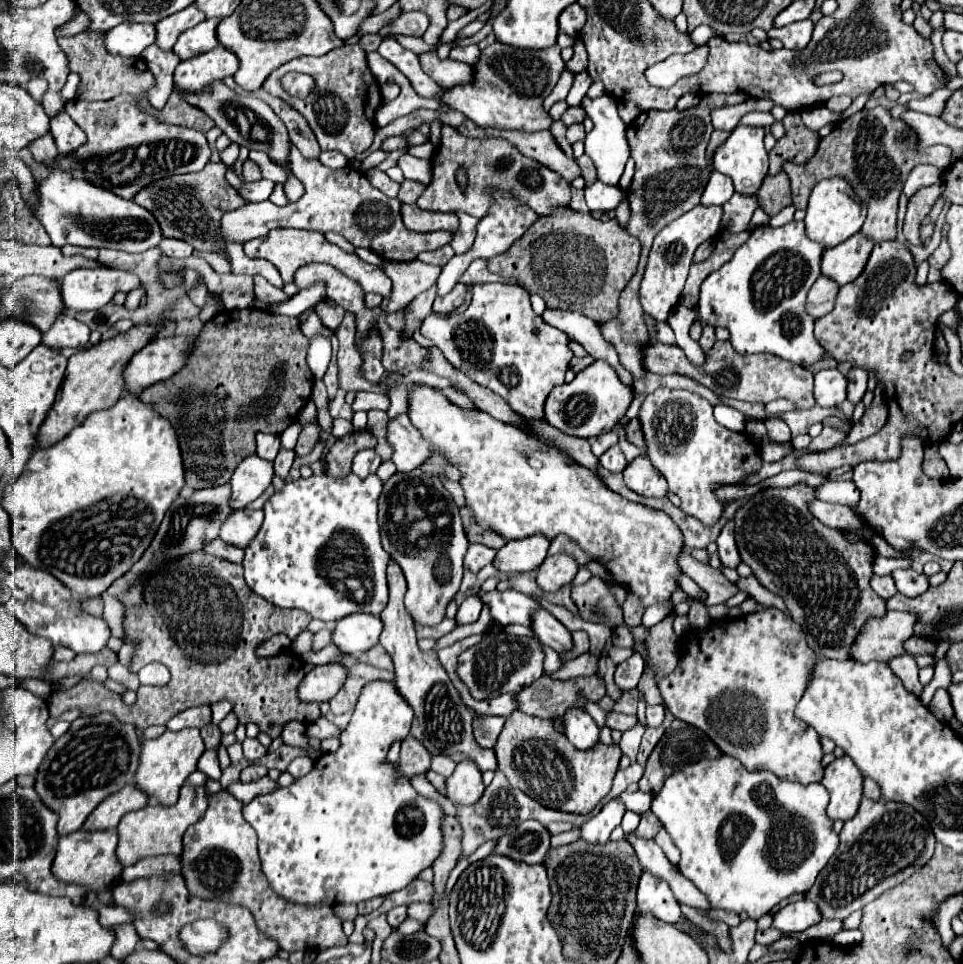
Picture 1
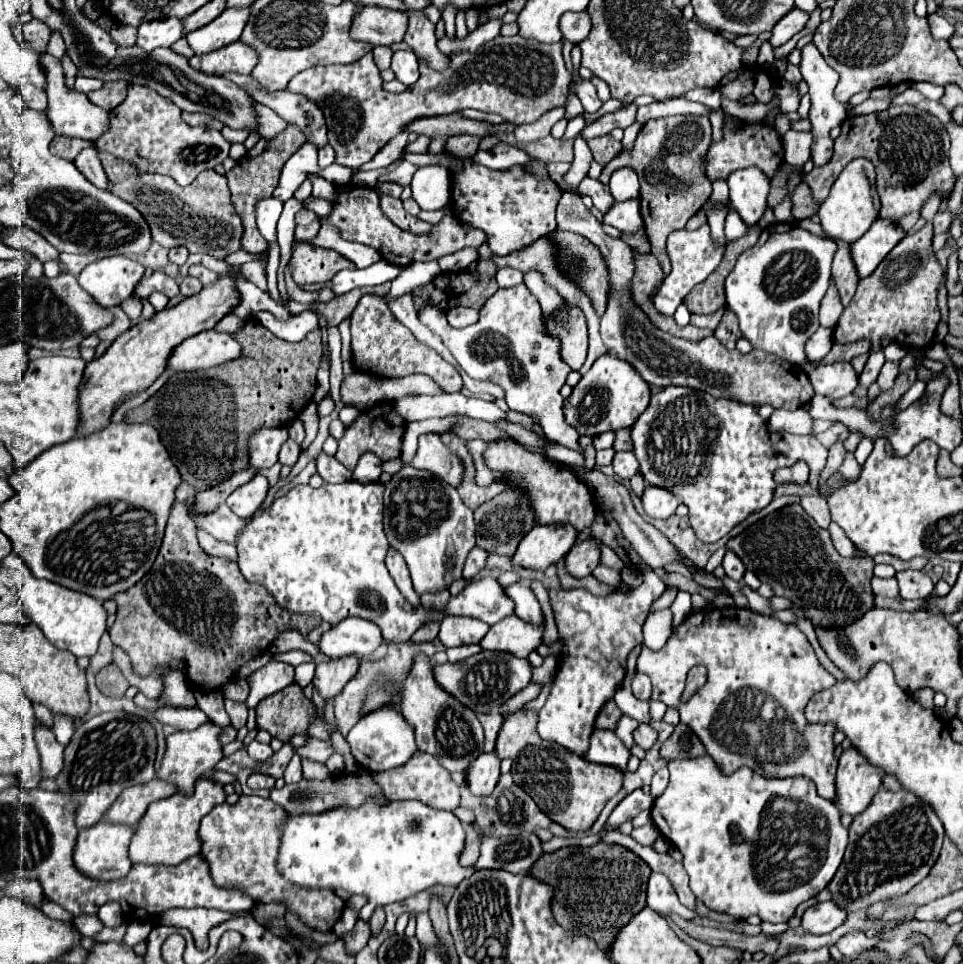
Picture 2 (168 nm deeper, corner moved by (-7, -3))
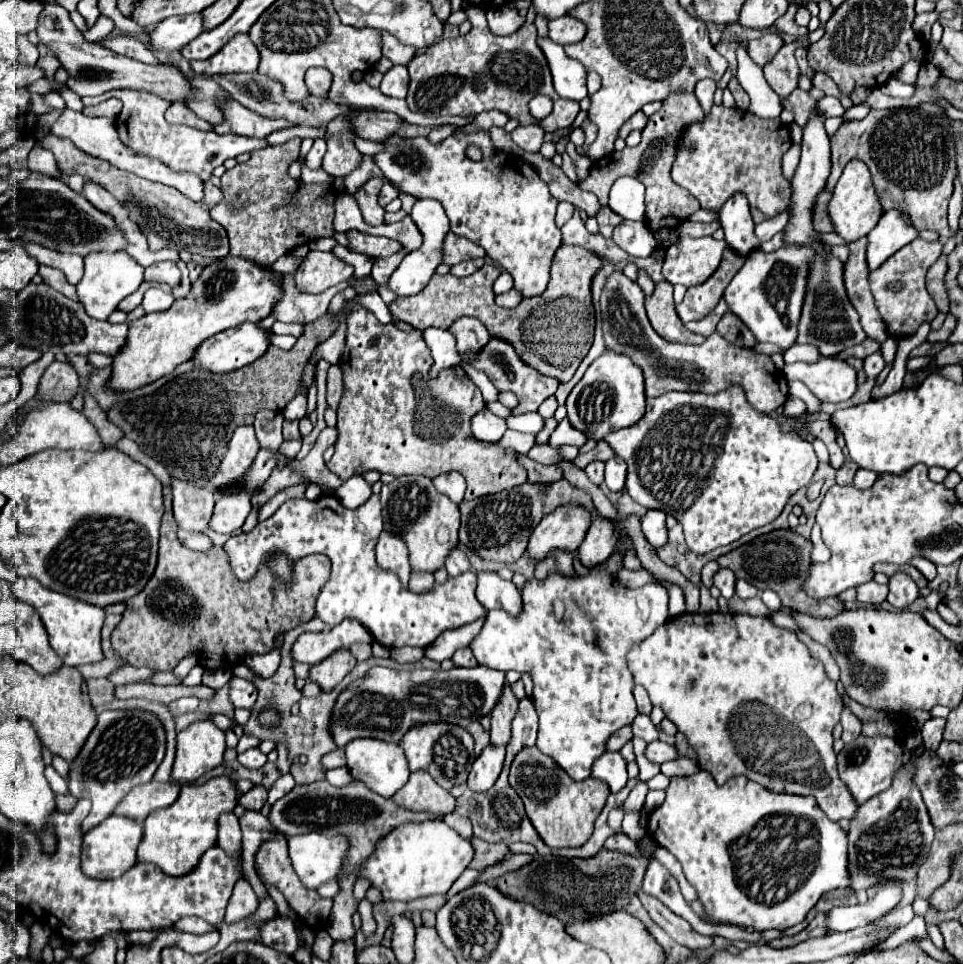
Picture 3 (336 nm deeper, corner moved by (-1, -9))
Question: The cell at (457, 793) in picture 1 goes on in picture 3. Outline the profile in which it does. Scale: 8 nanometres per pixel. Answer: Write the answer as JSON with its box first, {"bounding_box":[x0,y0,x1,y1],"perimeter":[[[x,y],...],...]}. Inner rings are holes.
{"bounding_box":[467,745,505,793],"perimeter":[[[487,745],[471,767],[471,773],[467,779],[469,789],[473,789],[477,793],[491,789],[503,769],[503,761],[505,761],[505,747]]]}

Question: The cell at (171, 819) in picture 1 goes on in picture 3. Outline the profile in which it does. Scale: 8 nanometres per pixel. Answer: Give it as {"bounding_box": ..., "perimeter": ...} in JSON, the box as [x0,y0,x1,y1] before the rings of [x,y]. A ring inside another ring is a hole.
{"bounding_box":[137,777,241,877],"perimeter":[[[213,777],[203,785],[183,785],[179,799],[165,809],[153,811],[145,819],[145,835],[137,849],[137,859],[155,863],[167,875],[183,877],[197,865],[207,849],[217,843],[217,821],[221,813],[231,813],[237,805],[241,791],[229,777]]]}

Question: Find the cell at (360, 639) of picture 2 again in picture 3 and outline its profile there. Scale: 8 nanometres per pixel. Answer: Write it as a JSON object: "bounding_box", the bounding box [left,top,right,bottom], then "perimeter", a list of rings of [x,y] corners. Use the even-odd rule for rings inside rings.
{"bounding_box":[291,619,373,665],"perimeter":[[[345,619],[337,627],[321,633],[301,633],[291,647],[291,657],[297,663],[317,665],[341,647],[349,647],[355,641],[373,643],[371,633],[355,619]]]}

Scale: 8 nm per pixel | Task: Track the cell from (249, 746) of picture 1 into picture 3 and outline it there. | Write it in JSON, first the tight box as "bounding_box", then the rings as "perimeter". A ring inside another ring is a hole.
{"bounding_box":[239,749,267,769],"perimeter":[[[247,749],[245,753],[239,753],[239,763],[247,769],[259,769],[267,763],[267,755],[261,753],[259,749]]]}

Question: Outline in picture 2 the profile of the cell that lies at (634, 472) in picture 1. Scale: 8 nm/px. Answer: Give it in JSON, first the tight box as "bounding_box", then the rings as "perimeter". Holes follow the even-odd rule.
{"bounding_box":[641,485,679,519],"perimeter":[[[647,485],[641,495],[641,503],[643,503],[643,509],[649,517],[665,519],[675,513],[679,499],[675,499],[675,495],[671,495],[671,491],[663,491],[661,487]]]}

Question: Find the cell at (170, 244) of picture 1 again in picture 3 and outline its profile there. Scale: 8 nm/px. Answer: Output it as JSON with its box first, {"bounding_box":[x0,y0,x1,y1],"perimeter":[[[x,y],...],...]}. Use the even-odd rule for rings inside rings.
{"bounding_box":[145,261,181,287],"perimeter":[[[161,261],[161,263],[155,263],[145,269],[145,279],[147,281],[163,281],[163,283],[169,283],[171,287],[175,287],[181,279],[181,273],[173,261]]]}

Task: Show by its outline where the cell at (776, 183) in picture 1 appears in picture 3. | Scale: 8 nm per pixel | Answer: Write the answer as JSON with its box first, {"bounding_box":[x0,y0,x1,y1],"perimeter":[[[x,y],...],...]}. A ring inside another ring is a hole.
{"bounding_box":[813,191,833,233],"perimeter":[[[823,191],[817,197],[817,205],[815,205],[815,211],[813,211],[813,225],[815,225],[817,231],[823,231],[823,233],[833,231],[833,223],[829,219],[829,211],[827,211],[829,201],[831,201],[831,191]]]}

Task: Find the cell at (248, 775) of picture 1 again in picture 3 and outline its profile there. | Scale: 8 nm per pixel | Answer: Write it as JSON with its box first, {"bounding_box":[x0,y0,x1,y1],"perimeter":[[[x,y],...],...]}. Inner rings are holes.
{"bounding_box":[239,785,267,811],"perimeter":[[[255,785],[251,791],[247,791],[247,793],[241,795],[239,803],[241,803],[243,809],[249,809],[249,811],[261,811],[263,805],[267,803],[267,789],[261,787],[261,785]]]}

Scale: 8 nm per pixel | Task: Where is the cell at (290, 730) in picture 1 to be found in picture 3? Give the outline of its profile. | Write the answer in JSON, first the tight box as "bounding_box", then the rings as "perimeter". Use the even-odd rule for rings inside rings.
{"bounding_box":[323,749,345,769],"perimeter":[[[335,749],[335,751],[327,753],[327,755],[323,757],[323,767],[325,767],[325,769],[345,767],[345,751],[343,751],[343,749]]]}

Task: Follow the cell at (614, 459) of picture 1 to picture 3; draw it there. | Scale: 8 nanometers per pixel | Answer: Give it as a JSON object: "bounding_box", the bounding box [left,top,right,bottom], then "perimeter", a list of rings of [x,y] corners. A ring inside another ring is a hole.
{"bounding_box":[605,457,627,491],"perimeter":[[[613,457],[605,463],[605,485],[609,491],[621,491],[625,487],[625,473],[627,465],[621,457]]]}

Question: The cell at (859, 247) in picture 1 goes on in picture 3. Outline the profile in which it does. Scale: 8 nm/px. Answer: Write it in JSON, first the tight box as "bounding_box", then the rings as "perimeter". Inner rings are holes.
{"bounding_box":[867,209,917,271],"perimeter":[[[901,209],[885,211],[877,227],[867,235],[869,269],[875,271],[881,263],[885,263],[893,253],[897,253],[901,247],[911,243],[915,237],[917,237],[917,229],[909,225],[909,219],[905,217],[905,213],[901,213]]]}

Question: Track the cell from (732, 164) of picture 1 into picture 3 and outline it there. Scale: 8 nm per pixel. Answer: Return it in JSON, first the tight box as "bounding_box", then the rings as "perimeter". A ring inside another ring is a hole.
{"bounding_box":[719,195,759,255],"perimeter":[[[733,195],[719,211],[719,223],[725,231],[725,243],[731,251],[739,255],[749,255],[753,249],[759,249],[759,239],[753,229],[755,223],[749,213],[749,203],[745,195]]]}

